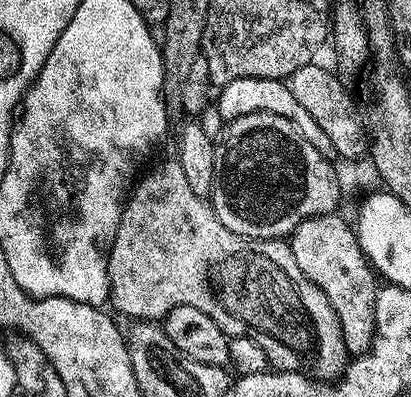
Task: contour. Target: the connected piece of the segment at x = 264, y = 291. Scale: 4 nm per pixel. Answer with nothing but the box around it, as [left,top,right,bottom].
[107,161,349,381]

